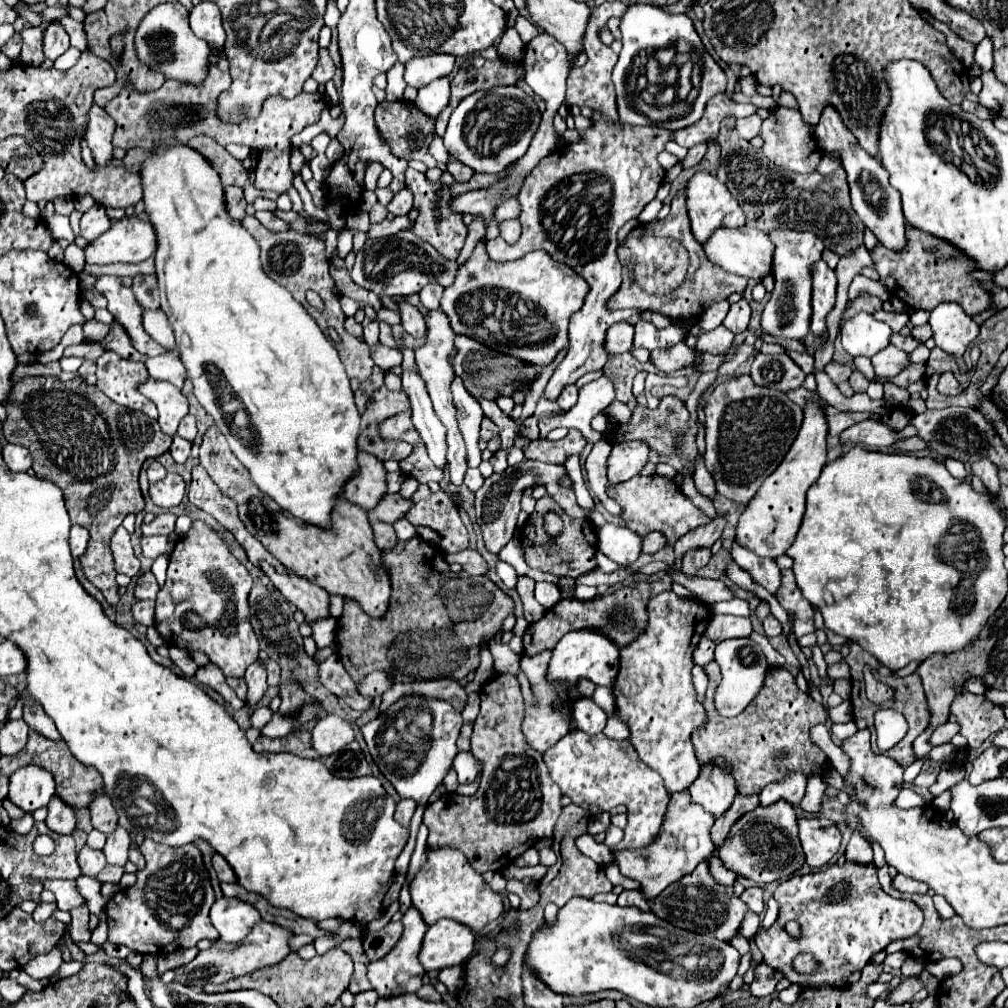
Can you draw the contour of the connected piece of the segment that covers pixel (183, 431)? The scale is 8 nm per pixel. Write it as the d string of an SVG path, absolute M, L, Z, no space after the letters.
M185 415L183 421L179 423L179 429L177 429L177 435L187 439L187 441L193 441L195 435L197 435L197 425L195 425L195 417L193 415Z

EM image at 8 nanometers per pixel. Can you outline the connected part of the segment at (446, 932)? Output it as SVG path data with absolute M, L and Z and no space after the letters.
M441 919L425 933L419 961L425 971L461 965L473 951L475 933L453 919Z

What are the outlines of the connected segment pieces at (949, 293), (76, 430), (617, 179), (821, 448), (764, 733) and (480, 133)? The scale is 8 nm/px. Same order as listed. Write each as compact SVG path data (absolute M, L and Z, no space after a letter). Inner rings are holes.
M907 225L907 233L909 249L901 253L885 249L883 245L871 251L871 257L881 275L881 283L889 289L891 295L899 297L905 305L913 309L925 311L933 311L939 303L949 301L959 303L967 315L977 315L989 307L989 293L971 279L973 265L969 265L969 261L965 261L965 257L961 257L961 253L957 253L953 245L945 245L945 241L937 241L937 237L929 237L927 233L921 233L911 225ZM953 261L959 261L959 265L953 265Z
M25 377L13 387L13 397L9 399L7 421L3 423L3 435L11 443L19 443L27 447L33 455L33 471L37 477L45 477L53 481L65 497L65 505L71 517L71 523L77 523L89 531L89 545L87 553L79 557L81 569L85 577L99 587L105 595L107 603L119 603L119 585L115 583L115 565L111 555L111 535L121 525L125 515L139 513L145 509L145 501L137 483L139 469L145 459L163 455L169 447L173 437L165 435L157 421L145 417L145 413L137 413L133 409L125 409L117 405L109 397L105 397L97 387L83 383L81 377L73 381L59 381L55 377Z
M613 1L613 3L601 3L599 7L595 7L595 11L591 13L591 23L585 31L585 47L587 47L587 63L583 67L575 67L573 73L569 75L569 85L567 85L567 102L570 106L589 107L593 109L593 127L583 131L583 137L579 143L569 143L557 151L553 151L551 155L543 157L537 167L525 177L521 191L519 191L519 201L521 201L521 225L523 225L523 233L521 239L507 247L507 243L498 243L498 238L486 241L487 255L497 261L497 263L505 263L505 261L515 261L535 249L543 249L547 251L555 261L561 261L565 265L569 265L573 271L577 271L587 283L589 283L589 293L585 297L585 305L581 307L581 311L577 311L571 321L569 321L569 349L565 359L557 365L557 369L553 371L551 381L545 387L545 395L555 401L561 393L561 389L569 383L575 383L579 377L583 377L589 371L601 371L603 365L607 363L607 353L605 353L605 333L611 325L619 323L619 321L627 321L631 317L631 311L609 311L607 309L607 301L613 293L617 293L619 285L621 285L621 261L617 257L617 233L619 229L629 221L639 217L639 213L643 211L643 207L655 199L659 185L665 179L665 169L659 165L657 155L665 149L667 141L675 141L681 147L693 147L699 141L707 139L707 137L717 137L719 131L719 123L729 117L729 113L733 113L735 118L744 118L757 113L757 107L752 104L733 103L729 101L729 97L725 93L717 93L705 107L703 117L681 129L681 131L669 131L669 129L659 129L653 125L645 125L645 127L635 127L635 125L627 125L621 123L619 127L615 127L615 121L619 121L617 115L617 99L615 99L615 87L611 81L611 71L617 63L617 55L611 51L611 47L605 47L599 37L597 31L607 25L607 19L611 15L621 15L625 11L625 3Z
M809 401L803 407L803 425L799 429L797 439L793 441L789 453L781 461L779 469L761 485L757 497L745 507L737 525L737 541L747 549L755 551L759 557L779 557L783 555L795 541L799 531L803 511L805 511L805 493L817 481L823 465L827 463L827 419L823 405Z
M711 661L703 669L709 677L707 695L703 701L707 721L691 735L701 767L705 767L707 763L715 767L723 767L725 763L729 763L731 775L735 777L737 791L741 795L761 793L765 785L781 781L795 771L811 777L815 771L823 773L829 767L827 755L809 739L809 729L817 723L827 721L827 709L809 693L799 691L795 685L795 677L785 667L773 667L765 689L759 693L755 703L749 705L749 709L745 709L741 715L731 719L719 717L719 713L713 709L713 693L721 681L719 665Z
M497 85L489 91L469 95L457 105L449 119L443 143L451 157L473 171L499 173L525 155L529 141L537 133L539 121L541 115L537 103L523 89L513 85Z

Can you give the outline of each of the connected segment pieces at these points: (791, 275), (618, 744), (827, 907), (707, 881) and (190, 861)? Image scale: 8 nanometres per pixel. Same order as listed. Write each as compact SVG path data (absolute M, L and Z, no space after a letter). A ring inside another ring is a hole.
M773 229L769 231L769 239L775 243L775 261L773 261L773 277L775 289L771 293L769 303L765 305L761 325L763 331L777 339L801 339L809 331L811 317L811 279L809 269L815 261L821 259L821 239L811 231L791 231L791 229Z
M569 731L557 745L553 745L543 755L551 779L569 795L571 801L585 811L609 811L617 805L627 805L627 827L625 837L619 845L611 847L611 853L627 849L643 849L655 841L659 835L669 793L659 777L649 765L645 765L629 741L613 741L599 735L587 735L583 731Z
M829 865L819 873L799 875L781 883L773 897L779 903L779 917L769 929L759 929L755 943L763 953L763 963L803 987L821 987L825 983L843 987L849 975L861 971L875 953L897 939L913 937L923 923L917 903L893 899L881 889L873 865ZM789 919L801 925L803 937L799 941L791 939L785 931ZM799 953L813 953L819 961L819 969L813 975L793 971L791 961Z
M705 859L697 865L693 873L681 877L677 883L661 891L651 903L651 911L679 929L699 933L699 935L709 935L719 941L731 941L739 933L741 921L749 911L749 907L739 897L735 897L733 887L719 885L709 875L709 859Z
M145 839L139 851L147 867L137 873L137 883L133 887L121 889L107 903L109 941L143 955L167 955L177 949L195 947L201 939L217 941L219 931L209 919L215 895L199 849L193 843L185 847L167 847Z

